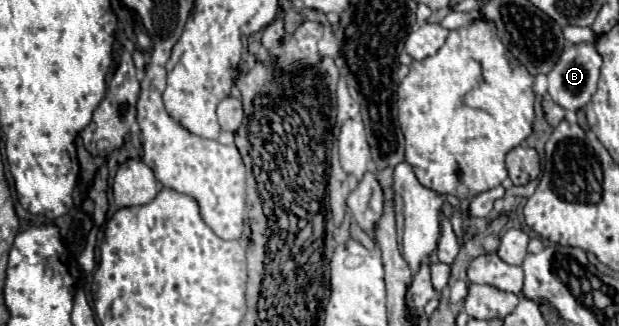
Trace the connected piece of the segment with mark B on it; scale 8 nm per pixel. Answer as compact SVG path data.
M595 40L593 42L581 42L581 44L565 46L563 54L559 56L559 62L555 62L553 70L547 74L551 98L559 106L563 106L565 110L573 110L575 112L575 110L583 108L591 100L595 90L597 90L601 64L603 64L603 58L599 58L599 52L595 50Z

